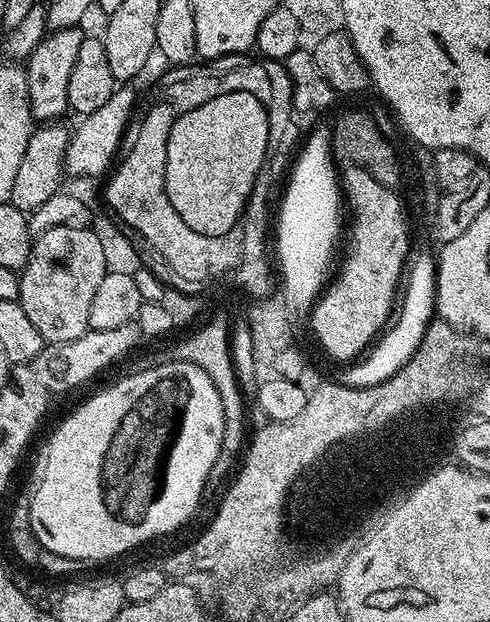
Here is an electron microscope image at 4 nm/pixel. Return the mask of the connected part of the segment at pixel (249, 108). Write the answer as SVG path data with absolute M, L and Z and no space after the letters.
M231 91L228 95L217 96L192 111L185 111L176 117L171 125L168 138L168 159L165 161L165 188L169 204L177 210L195 232L207 237L221 237L240 225L248 206L251 191L263 160L267 156L267 107L249 92Z

